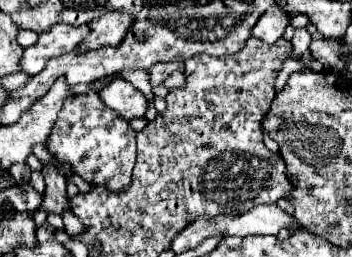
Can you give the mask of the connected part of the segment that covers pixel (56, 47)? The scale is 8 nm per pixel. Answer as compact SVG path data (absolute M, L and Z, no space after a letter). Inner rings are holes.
M63 23L53 25L51 29L43 31L39 35L35 45L31 45L23 51L23 57L19 61L21 71L27 75L35 75L35 73L43 71L45 63L51 57L59 57L69 51L75 51L75 47L79 45L79 41L83 37L87 37L87 25L83 25L83 27L71 27L71 25L63 25Z

